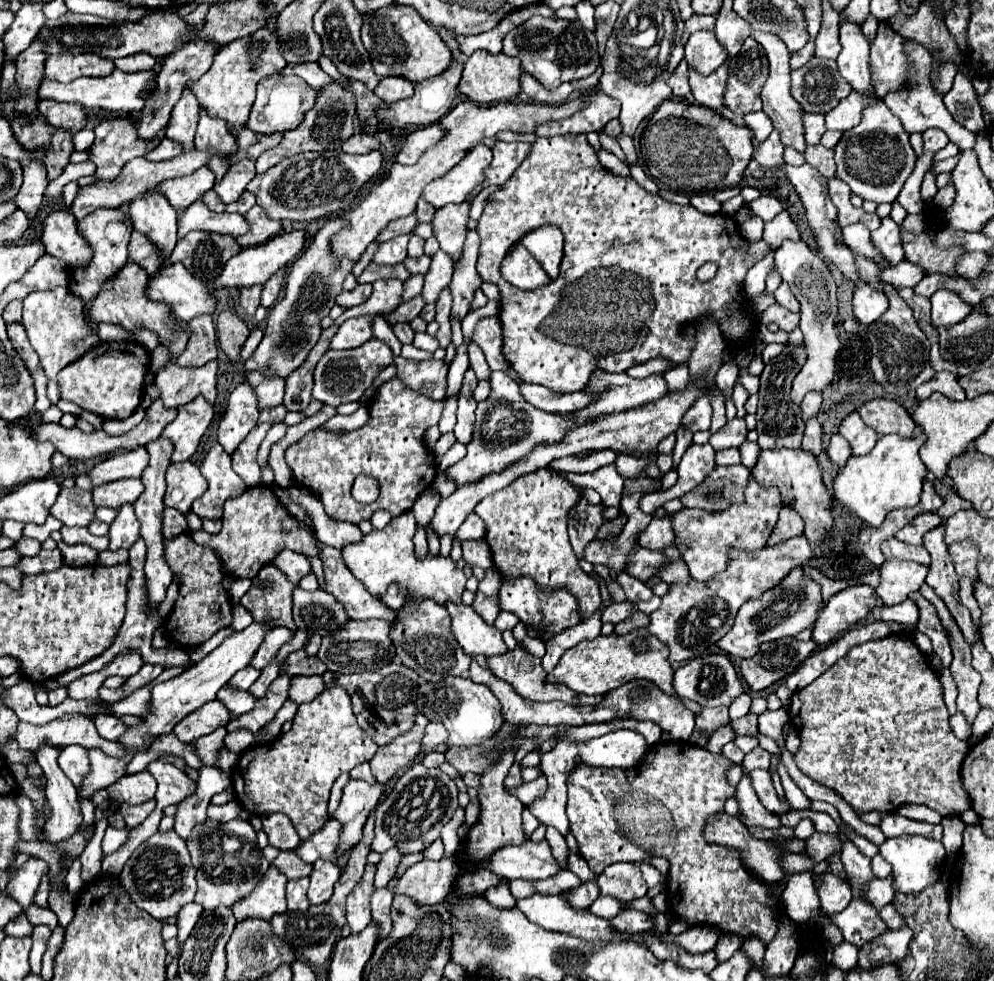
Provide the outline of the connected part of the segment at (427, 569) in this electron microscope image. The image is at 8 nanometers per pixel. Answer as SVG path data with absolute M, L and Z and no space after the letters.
M404 512L398 518L392 518L384 530L372 530L364 536L358 544L348 544L342 550L342 558L350 572L370 590L372 596L382 596L386 588L394 582L398 584L406 594L406 602L422 602L424 598L430 598L438 604L454 602L460 604L460 596L464 592L464 572L456 570L454 560L448 556L426 556L426 560L418 562L414 558L414 530L416 522L410 512Z

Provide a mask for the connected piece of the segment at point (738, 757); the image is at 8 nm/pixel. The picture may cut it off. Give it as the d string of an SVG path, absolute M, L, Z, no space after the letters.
M728 742L726 746L722 748L722 754L729 760L732 760L735 764L741 764L745 754L734 744L734 742Z

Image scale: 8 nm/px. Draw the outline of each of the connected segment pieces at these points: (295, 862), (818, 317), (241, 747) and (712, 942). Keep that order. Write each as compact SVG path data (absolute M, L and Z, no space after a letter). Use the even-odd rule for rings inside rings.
M280 852L272 864L290 880L310 876L310 872L312 872L312 866L306 864L302 858L298 858L294 852Z
M786 240L776 252L776 268L784 282L790 284L796 300L800 302L800 330L804 334L804 348L808 352L806 364L798 372L792 384L794 402L802 402L808 392L824 392L836 376L836 358L840 352L840 340L836 332L836 292L838 286L828 270L828 264L804 242Z
M236 730L236 732L230 732L230 734L226 736L224 744L226 744L226 748L228 748L230 752L242 754L242 752L246 752L252 744L256 744L256 740L254 740L254 734L250 734L248 730Z
M698 926L698 928L688 928L686 932L682 934L660 934L662 942L666 944L678 944L682 946L686 952L690 954L704 954L704 952L710 952L714 950L716 946L716 940L718 940L718 928L710 928L710 926Z

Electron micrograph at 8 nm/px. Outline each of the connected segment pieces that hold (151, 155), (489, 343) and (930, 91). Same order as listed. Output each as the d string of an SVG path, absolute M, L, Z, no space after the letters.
M162 138L160 144L146 154L146 158L148 160L168 160L168 158L174 158L182 152L184 152L184 146L180 142L174 142L170 138Z
M498 318L480 320L476 330L474 330L474 338L472 340L482 348L490 370L502 370L508 376L512 376L518 384L522 384L522 378L514 372L514 368L506 362L506 358L502 354L502 328L500 328L500 320Z
M914 40L906 42L906 52L912 58L912 64L914 64L914 72L910 74L912 88L906 90L906 92L892 92L890 96L884 96L882 98L884 104L894 112L894 116L898 116L902 120L902 126L906 128L908 134L923 133L928 128L940 128L940 130L944 130L948 134L950 142L954 142L960 150L974 148L976 134L974 132L968 132L966 128L962 128L962 126L958 126L954 122L954 118L950 116L950 112L946 110L946 106L942 102L944 96L938 94L934 90L934 86L930 84L930 78L928 76L930 76L930 66L932 66L932 54L924 46L920 46L918 42L914 42Z

